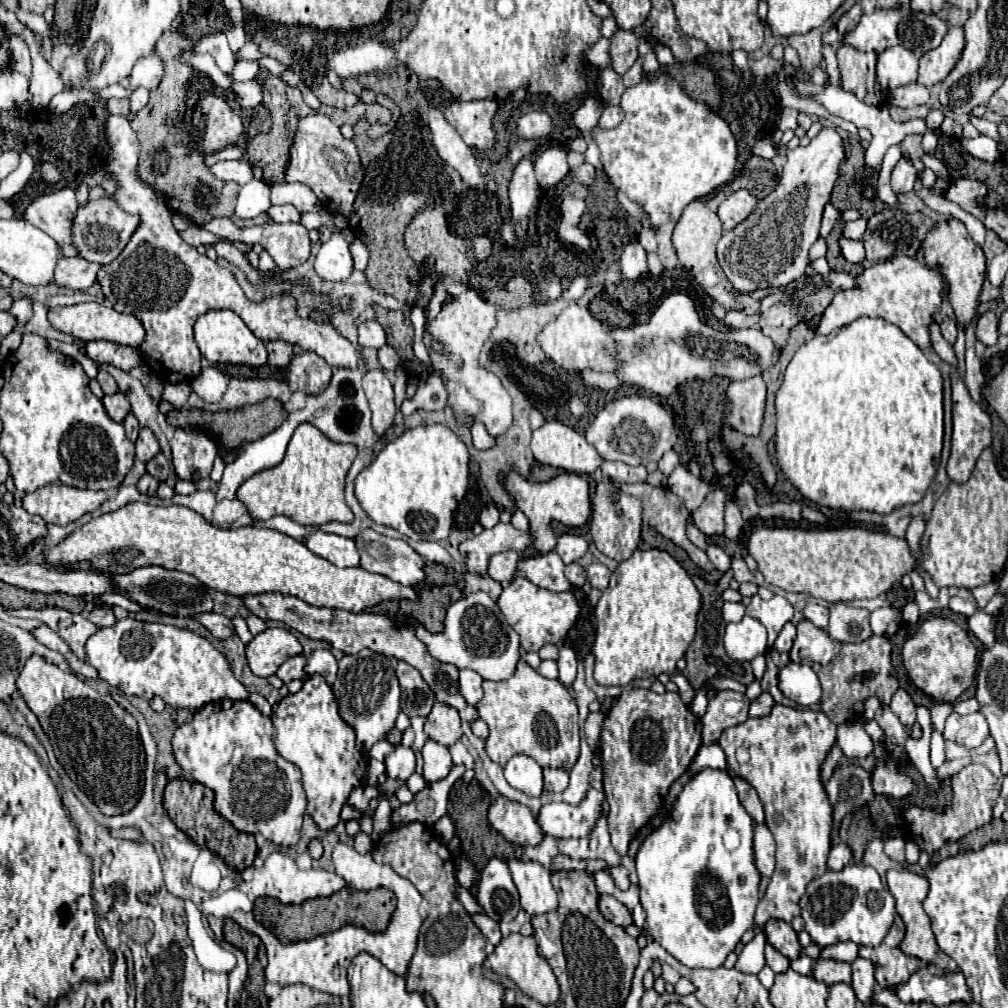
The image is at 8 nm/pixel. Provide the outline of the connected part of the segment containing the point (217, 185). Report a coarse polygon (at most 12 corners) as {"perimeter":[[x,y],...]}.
{"perimeter":[[157,40],[165,78],[131,128],[139,176],[203,226],[235,214],[237,184],[217,180],[183,126],[193,40]]}

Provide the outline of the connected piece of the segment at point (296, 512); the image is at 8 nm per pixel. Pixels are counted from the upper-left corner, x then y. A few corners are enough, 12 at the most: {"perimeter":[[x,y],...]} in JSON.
{"perimeter":[[301,424],[283,462],[237,490],[253,520],[353,522],[353,444]]}

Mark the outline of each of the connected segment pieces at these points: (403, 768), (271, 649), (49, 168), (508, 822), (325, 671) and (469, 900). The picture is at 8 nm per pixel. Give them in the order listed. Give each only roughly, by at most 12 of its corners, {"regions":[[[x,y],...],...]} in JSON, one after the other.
{"regions":[[[397,746],[385,758],[389,778],[407,780],[415,772],[411,748]],[[267,628],[247,644],[253,674],[269,678],[303,652],[287,628]],[[51,162],[41,166],[41,176],[47,184],[57,184],[61,178]],[[497,798],[491,826],[519,846],[539,846],[543,830],[519,802]],[[329,650],[311,652],[305,678],[321,674],[331,686],[337,658]],[[461,884],[455,888],[455,898],[469,914],[483,914],[477,900]]]}

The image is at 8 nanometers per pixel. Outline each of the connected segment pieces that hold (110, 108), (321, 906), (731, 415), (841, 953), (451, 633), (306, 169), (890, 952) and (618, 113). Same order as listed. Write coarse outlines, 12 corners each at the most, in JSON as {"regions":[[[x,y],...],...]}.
{"regions":[[[129,98],[107,101],[109,114],[129,114]],[[345,888],[285,906],[257,898],[253,916],[281,942],[347,924],[383,932],[397,906],[385,888]],[[761,376],[731,382],[725,422],[757,436],[765,392]],[[855,942],[825,946],[821,956],[853,962],[857,958]],[[485,592],[451,604],[421,642],[439,662],[507,680],[519,634]],[[327,116],[299,122],[287,182],[349,216],[365,170]],[[897,916],[875,948],[859,946],[859,956],[875,964],[881,988],[905,984],[925,962],[899,950],[905,924]],[[607,106],[599,118],[599,128],[611,130],[623,120],[619,106]]]}

